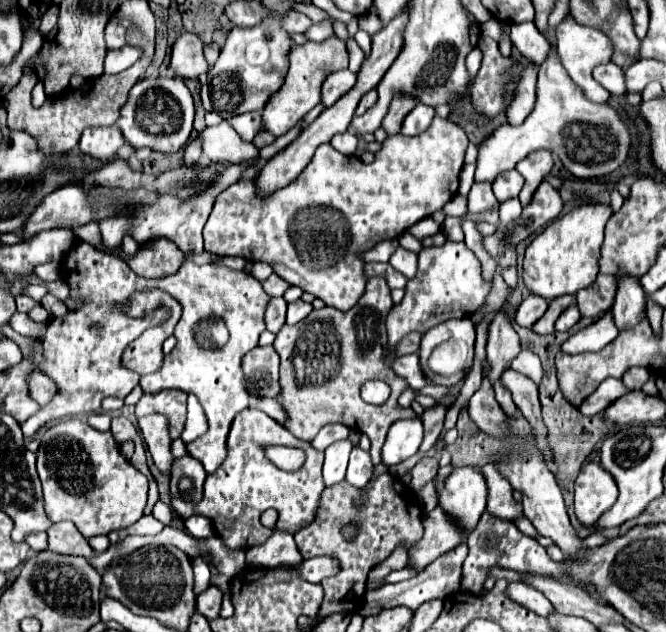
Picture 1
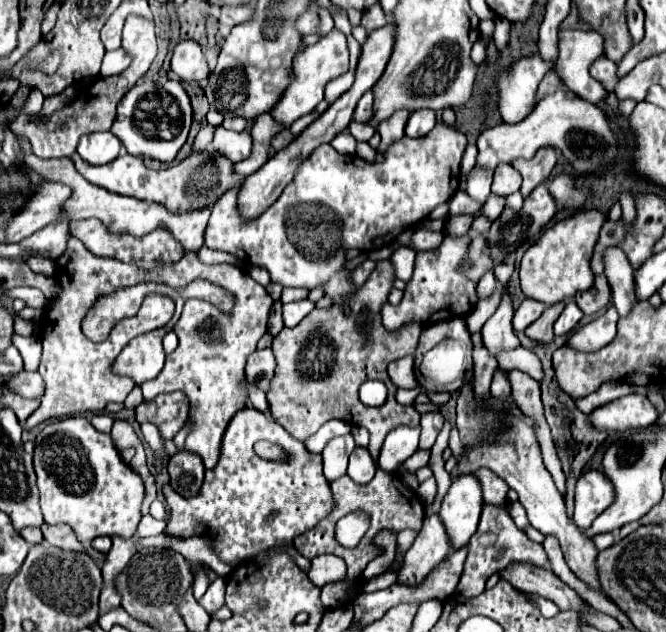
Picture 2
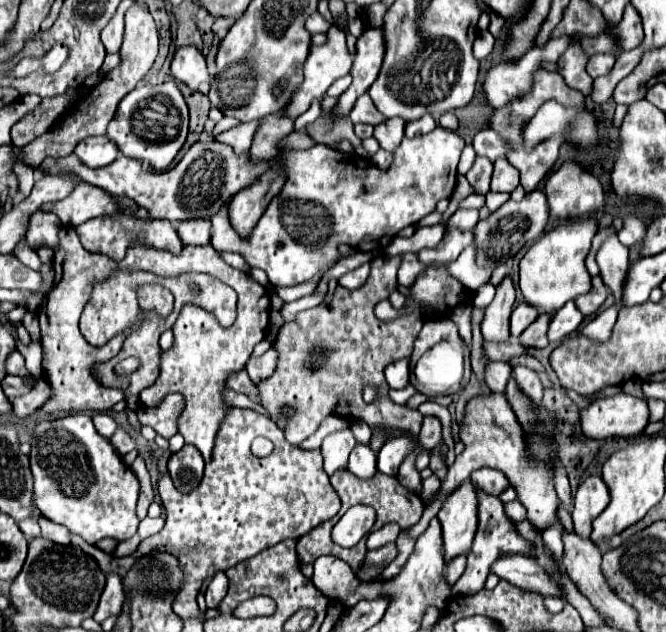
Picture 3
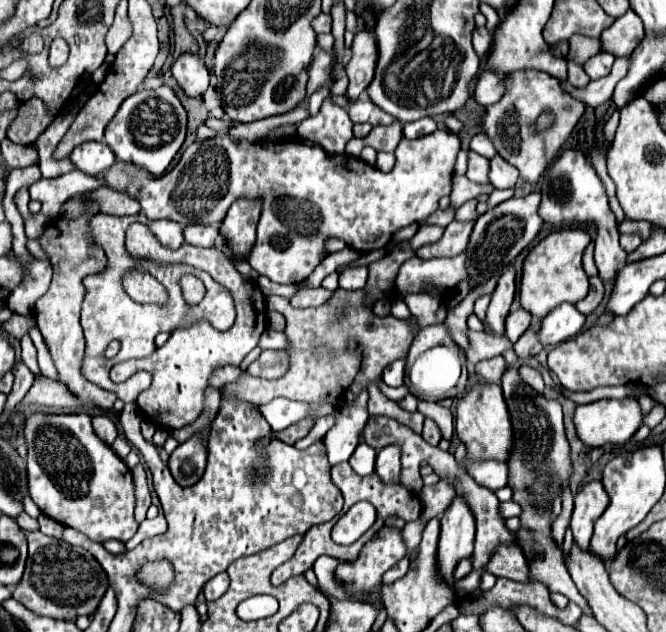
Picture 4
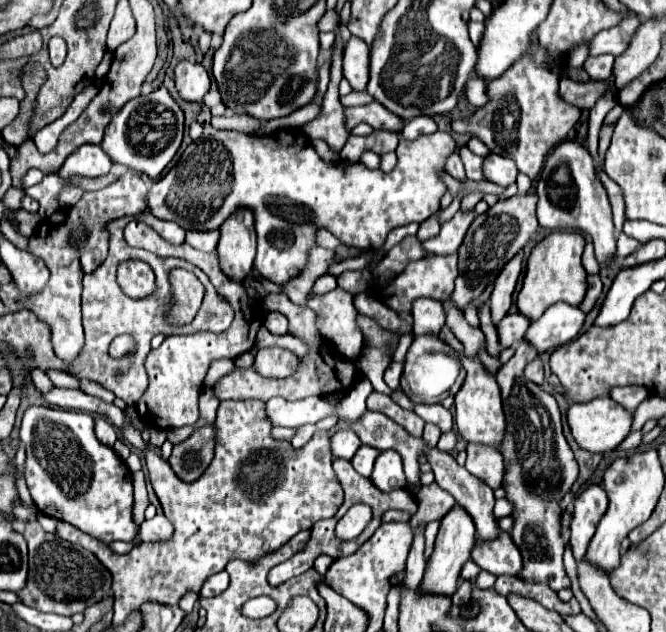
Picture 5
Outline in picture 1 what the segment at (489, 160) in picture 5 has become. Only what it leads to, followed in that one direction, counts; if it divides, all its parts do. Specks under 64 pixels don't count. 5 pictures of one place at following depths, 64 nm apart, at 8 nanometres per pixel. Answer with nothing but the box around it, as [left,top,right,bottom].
[492,170,524,202]

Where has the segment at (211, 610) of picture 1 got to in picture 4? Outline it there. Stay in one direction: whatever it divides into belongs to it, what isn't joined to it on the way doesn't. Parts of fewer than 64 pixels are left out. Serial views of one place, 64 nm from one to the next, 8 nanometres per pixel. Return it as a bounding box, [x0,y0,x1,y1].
[204,572,230,602]

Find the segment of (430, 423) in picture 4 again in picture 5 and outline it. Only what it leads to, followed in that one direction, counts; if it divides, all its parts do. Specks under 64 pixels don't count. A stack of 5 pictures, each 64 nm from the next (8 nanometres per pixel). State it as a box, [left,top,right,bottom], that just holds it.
[424,424,440,448]

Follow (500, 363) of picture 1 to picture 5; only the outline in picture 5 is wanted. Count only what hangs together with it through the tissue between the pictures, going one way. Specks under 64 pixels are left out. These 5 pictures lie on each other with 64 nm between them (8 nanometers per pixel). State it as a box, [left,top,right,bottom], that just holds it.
[490,250,524,322]

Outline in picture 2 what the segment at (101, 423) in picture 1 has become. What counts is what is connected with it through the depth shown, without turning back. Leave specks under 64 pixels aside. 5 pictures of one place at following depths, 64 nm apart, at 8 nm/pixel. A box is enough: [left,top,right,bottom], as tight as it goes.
[90,414,114,434]

